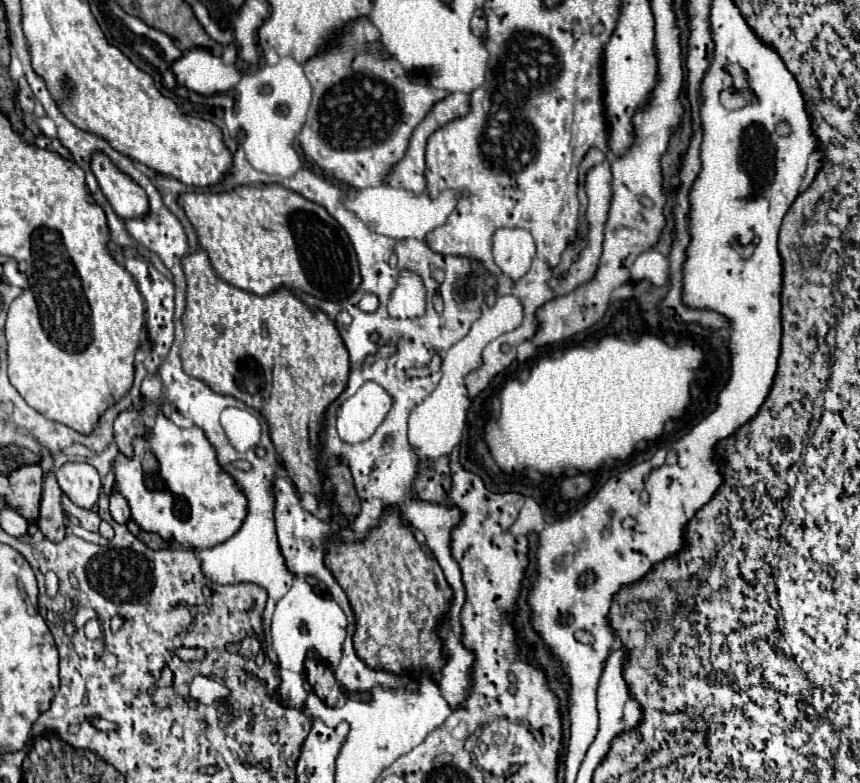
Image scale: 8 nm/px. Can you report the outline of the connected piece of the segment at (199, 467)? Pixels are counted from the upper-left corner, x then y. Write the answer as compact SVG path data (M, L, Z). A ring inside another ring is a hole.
M161 411L155 415L155 425L149 427L149 433L133 439L133 457L117 453L117 457L111 463L111 469L115 473L113 489L127 499L131 509L131 519L143 531L159 533L163 539L173 537L185 549L199 551L223 543L225 539L237 533L247 515L245 495L241 493L237 483L219 467L215 449L207 441L205 433L199 427L181 429Z

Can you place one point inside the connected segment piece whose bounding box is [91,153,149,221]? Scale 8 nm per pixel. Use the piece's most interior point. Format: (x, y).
(128, 200)

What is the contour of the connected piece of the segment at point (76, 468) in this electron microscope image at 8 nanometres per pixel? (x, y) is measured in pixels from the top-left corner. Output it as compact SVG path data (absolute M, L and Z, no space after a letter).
M65 463L57 473L59 489L79 507L91 509L99 499L101 477L89 463Z

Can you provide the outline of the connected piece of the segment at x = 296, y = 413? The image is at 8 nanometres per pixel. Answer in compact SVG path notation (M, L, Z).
M195 251L195 253L189 253L181 259L181 267L183 267L183 273L185 273L185 279L187 279L187 293L185 293L185 311L183 311L183 317L181 317L181 323L183 323L183 345L181 345L181 361L183 361L183 371L189 375L189 377L195 377L199 381L203 381L211 391L219 393L219 395L231 395L239 401L243 401L245 405L257 409L269 423L269 435L271 435L271 441L277 449L277 455L283 463L283 467L287 469L291 481L295 483L295 489L297 493L313 493L317 497L321 497L321 483L319 483L319 475L317 475L317 467L315 467L315 459L319 455L319 429L321 429L321 421L323 421L323 413L327 409L327 405L337 399L341 395L341 391L345 389L345 383L347 383L347 377L349 377L349 353L345 351L345 345L343 345L343 339L339 335L339 331L335 333L335 323L331 321L331 317L327 313L323 313L321 309L311 309L307 307L301 299L297 299L289 289L285 287L279 287L273 291L273 295L255 295L255 293L247 293L243 289L239 289L225 281L221 281L211 265L209 265L209 259L205 255L205 251Z

